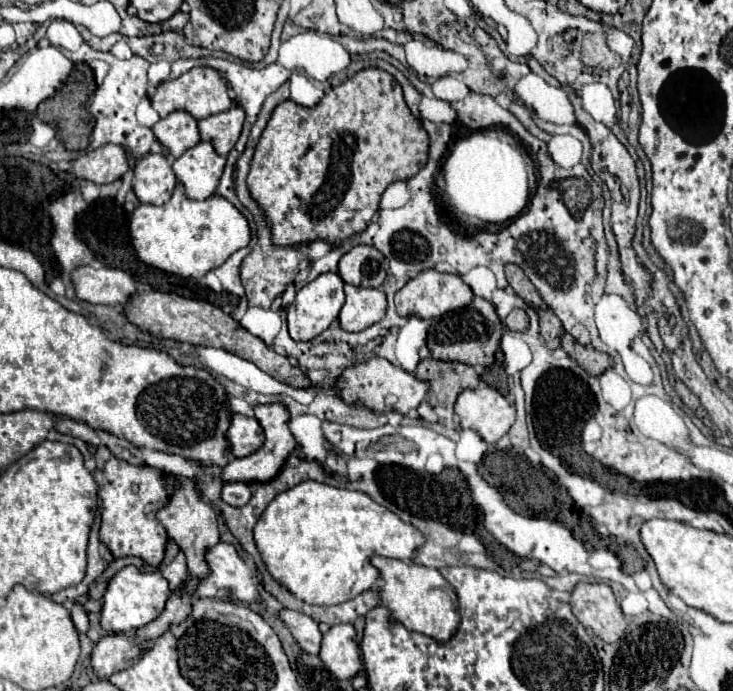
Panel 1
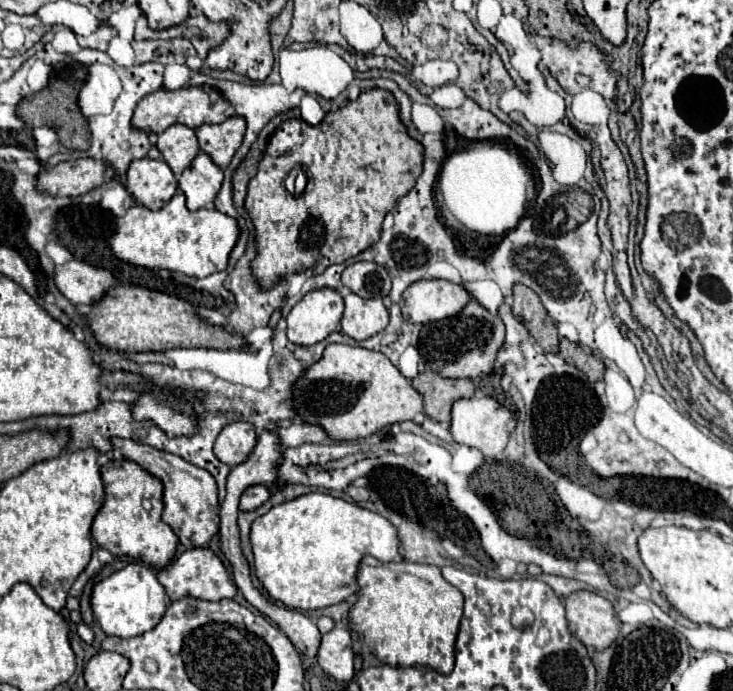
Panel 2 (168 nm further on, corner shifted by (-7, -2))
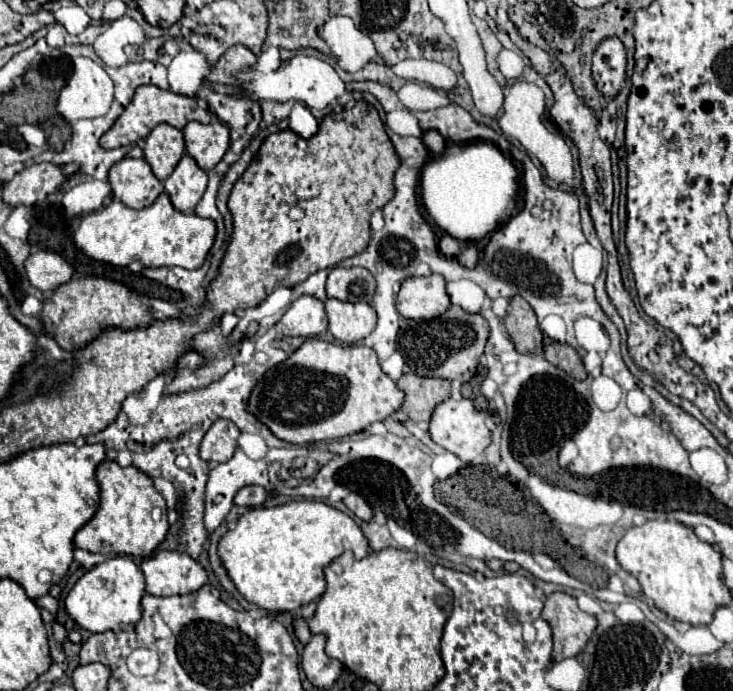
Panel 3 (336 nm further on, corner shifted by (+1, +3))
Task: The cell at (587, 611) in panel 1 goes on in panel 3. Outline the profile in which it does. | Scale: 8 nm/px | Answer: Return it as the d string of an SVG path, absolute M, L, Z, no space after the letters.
M562 591L546 597L542 619L548 621L552 627L554 663L580 655L596 629L596 617L580 611L576 599Z

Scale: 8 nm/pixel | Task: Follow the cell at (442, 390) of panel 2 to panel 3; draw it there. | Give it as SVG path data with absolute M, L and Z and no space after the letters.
M416 373L402 375L398 379L398 387L404 391L402 411L410 421L430 421L432 411L438 403L450 397L450 381L436 377L418 377Z

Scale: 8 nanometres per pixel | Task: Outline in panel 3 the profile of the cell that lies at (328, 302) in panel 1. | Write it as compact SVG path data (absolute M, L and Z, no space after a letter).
M310 295L296 299L278 323L278 329L286 337L312 337L326 331L326 327L328 317L324 311L324 303Z

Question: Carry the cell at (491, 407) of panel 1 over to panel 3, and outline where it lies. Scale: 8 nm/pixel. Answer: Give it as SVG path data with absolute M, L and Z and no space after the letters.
M452 381L451 384L451 396L434 409L430 417L428 433L436 445L458 455L464 463L470 463L490 445L490 431L486 427L488 415L484 411L478 411L470 399L464 399L460 393L460 382Z

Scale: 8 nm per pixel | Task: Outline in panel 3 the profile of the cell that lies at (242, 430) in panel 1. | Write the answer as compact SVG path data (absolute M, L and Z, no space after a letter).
M214 421L200 443L200 457L208 463L226 463L234 455L238 435L240 431L232 421Z

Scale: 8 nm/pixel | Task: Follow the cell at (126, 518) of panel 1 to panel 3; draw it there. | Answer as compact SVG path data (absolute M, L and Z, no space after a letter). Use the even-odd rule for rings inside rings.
M102 461L96 469L96 479L100 485L100 507L96 515L74 535L74 547L90 553L102 555L128 555L128 557L148 557L166 537L166 501L154 489L148 475L136 467L120 467L116 461ZM160 507L164 517L160 523L152 521L152 509Z

